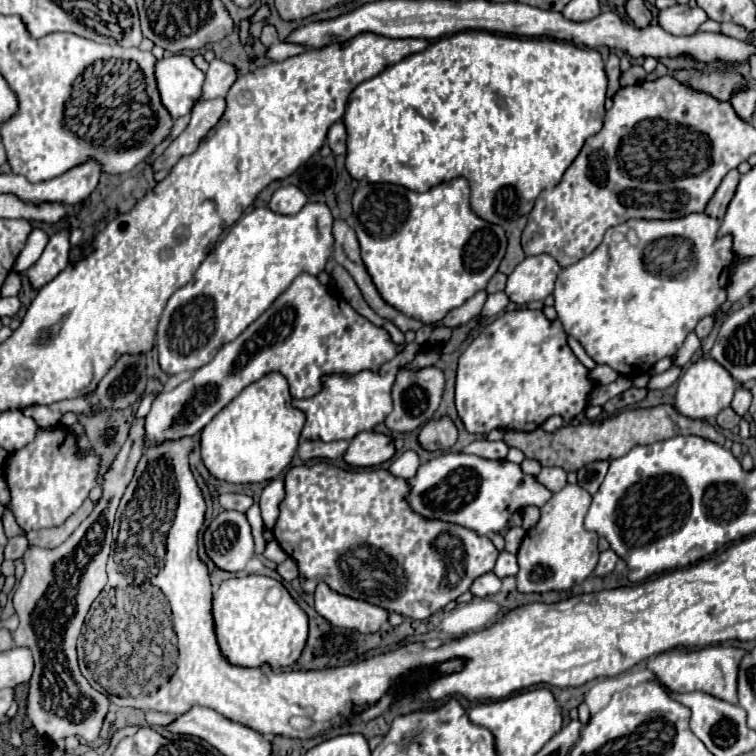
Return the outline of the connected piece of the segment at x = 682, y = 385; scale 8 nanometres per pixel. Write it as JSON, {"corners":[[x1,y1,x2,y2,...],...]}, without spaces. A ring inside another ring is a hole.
{"corners":[[699,358,679,378,679,386,675,394,675,408,687,418,703,418,703,420,715,418,721,410,729,408,735,386,737,382,729,376,729,372,725,372,725,368,721,368,721,364,717,364,713,358]]}

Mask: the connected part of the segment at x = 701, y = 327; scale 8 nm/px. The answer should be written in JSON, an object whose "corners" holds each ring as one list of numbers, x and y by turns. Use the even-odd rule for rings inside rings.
{"corners":[[705,316,705,318,701,318,701,320,699,320,699,324,697,324,697,328,695,328,695,334,697,334,697,338,699,338,699,340,705,340,705,338,711,334,711,330,713,330,713,324,715,324,715,320,713,320,711,316]]}

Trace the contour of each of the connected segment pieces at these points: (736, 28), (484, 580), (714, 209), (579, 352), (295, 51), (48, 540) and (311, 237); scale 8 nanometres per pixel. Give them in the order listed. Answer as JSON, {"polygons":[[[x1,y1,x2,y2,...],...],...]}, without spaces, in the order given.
{"polygons":[[[723,22,723,24,721,24,721,32,723,32,725,36,739,38,739,40,745,40,745,38,749,36,749,32,747,32,743,26,735,24,735,22]],[[487,572,471,584,471,594,483,598,483,596,491,596,491,594,499,592,499,588,501,588,501,580,497,576,493,576,493,572]],[[729,170,727,176,721,180,717,192,713,194,713,198,707,202,705,206,705,214,709,216,717,216,717,218,723,218,725,216,725,210,735,194,735,188,739,184,739,172,737,170]],[[567,338,567,340,569,340,569,346,573,348,575,356,577,356,577,358,579,358,579,360,581,360,581,362,583,362,583,364,589,368,589,370,593,370,593,368,597,366,597,362,595,362,595,360,593,360,593,358,591,358,591,356,589,356,589,354,587,354,583,348,581,348,581,344,579,344,577,340,573,340,573,338]],[[280,41,277,44,270,46,267,50,267,56,276,62,281,62,291,56,301,54,307,50,306,47]],[[87,498,87,500,81,504,81,508,79,508,77,512,73,512,61,526,27,532,29,544,31,544,31,546,39,546,39,548,57,548,57,546,61,546,61,544,73,534,73,530,81,524,81,520,85,520,85,518,89,516,91,510,93,510,93,500]],[[319,202,305,204,295,216,281,216,271,212,269,208,255,208,251,214,241,216,221,238,219,246,215,246,207,254,207,258,193,274,193,280,169,298,157,326,161,370,165,374,181,374,205,366,215,358,217,350,223,344,235,340,251,322,255,322,273,304,273,300,277,300,289,288,297,274,307,272,317,276,319,272,323,272,335,248,333,222,335,216,331,214,329,206]]]}

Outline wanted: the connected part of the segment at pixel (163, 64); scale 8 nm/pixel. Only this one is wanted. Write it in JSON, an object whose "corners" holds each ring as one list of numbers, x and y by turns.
{"corners":[[171,54,155,64,155,80,161,104,173,120,185,116,201,96,205,74,191,62,187,54]]}

